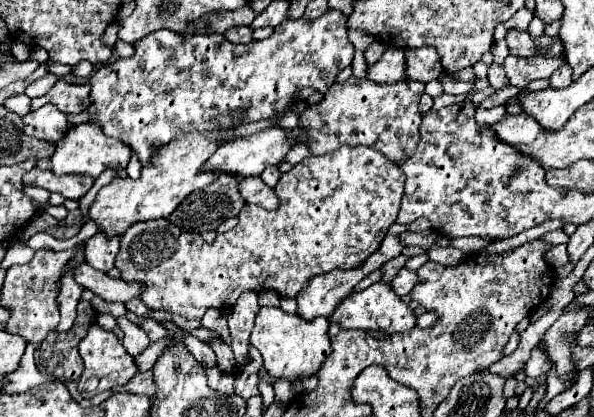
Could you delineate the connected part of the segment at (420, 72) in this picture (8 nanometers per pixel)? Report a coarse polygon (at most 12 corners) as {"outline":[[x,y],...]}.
{"outline":[[433,47],[405,49],[407,79],[429,83],[443,73]]}

